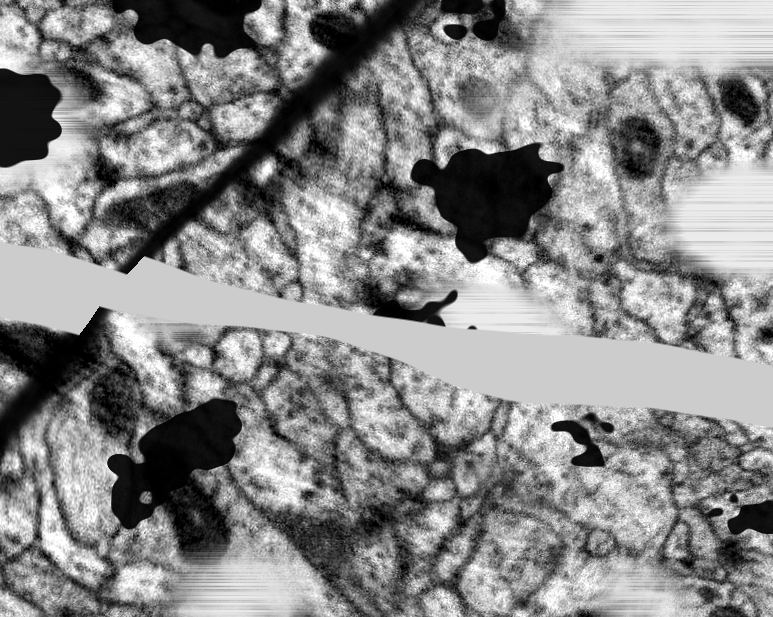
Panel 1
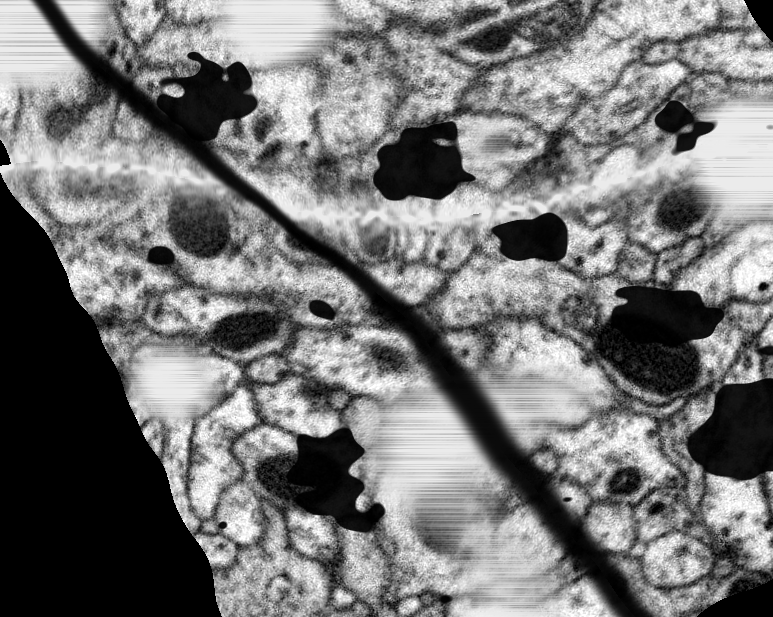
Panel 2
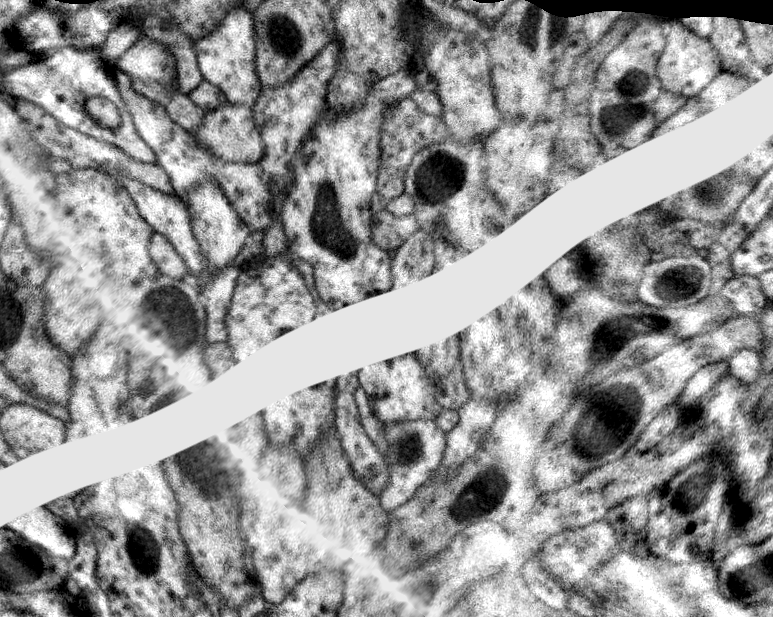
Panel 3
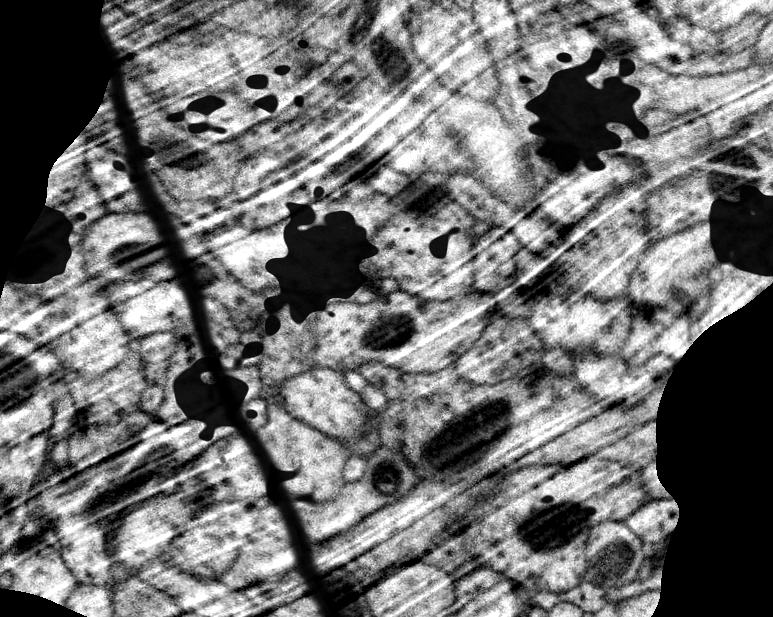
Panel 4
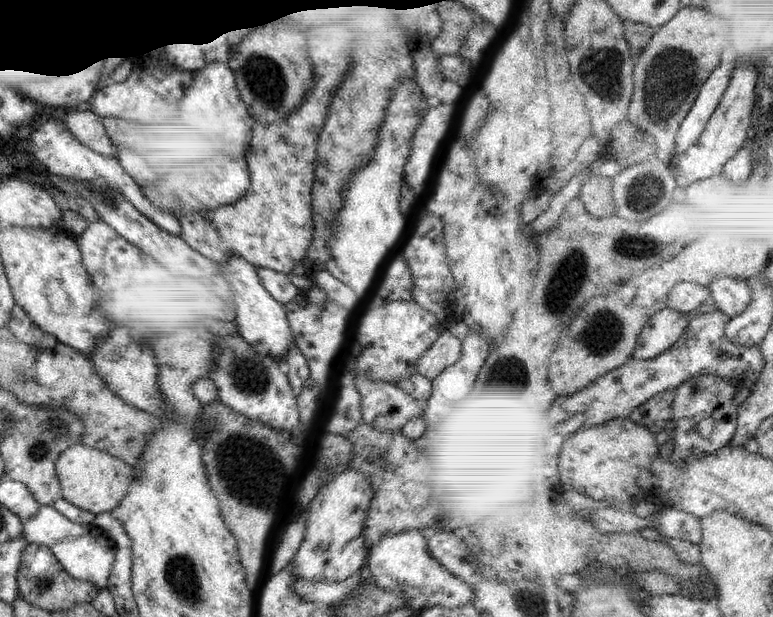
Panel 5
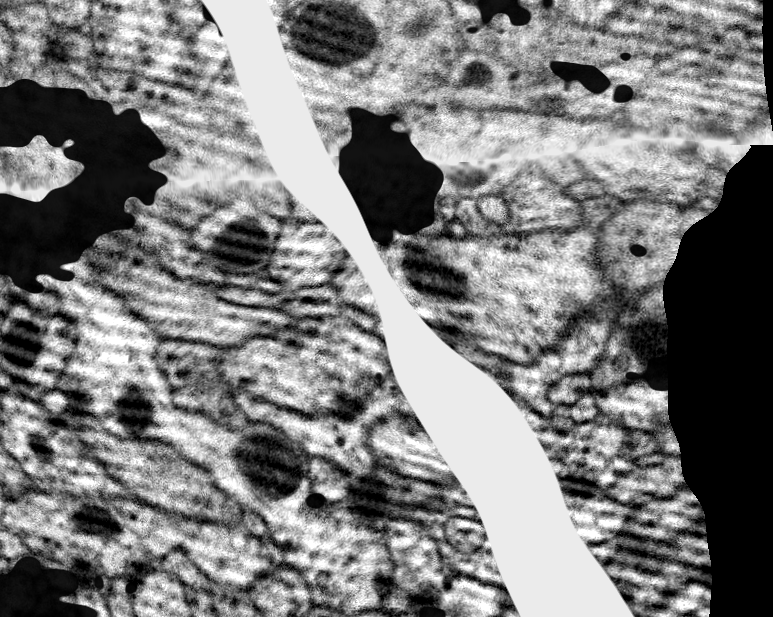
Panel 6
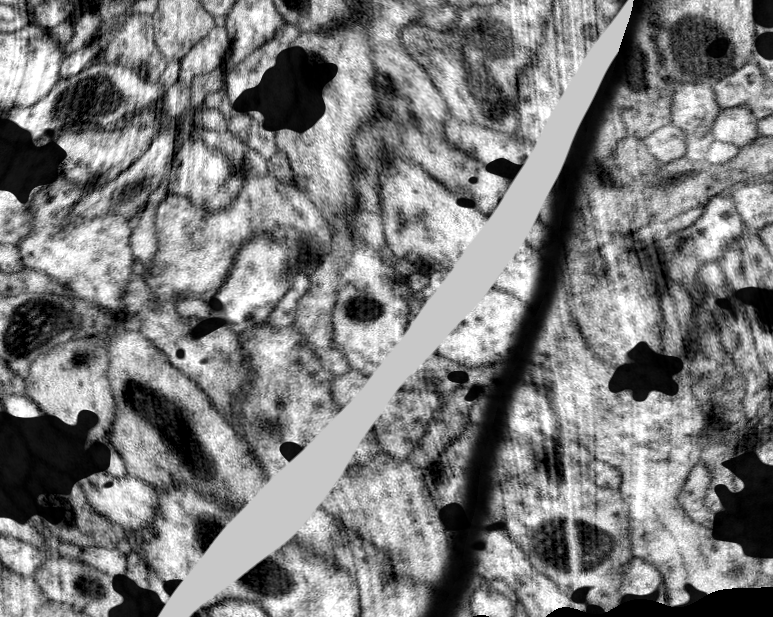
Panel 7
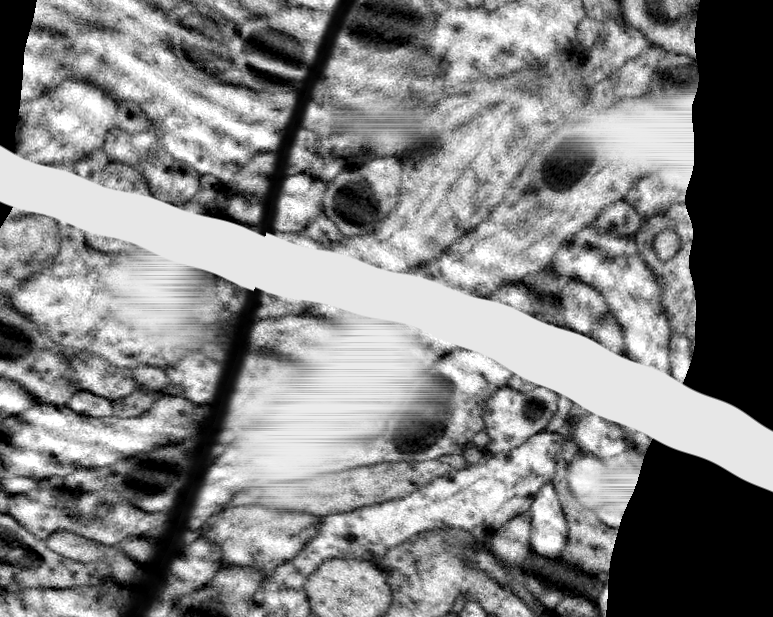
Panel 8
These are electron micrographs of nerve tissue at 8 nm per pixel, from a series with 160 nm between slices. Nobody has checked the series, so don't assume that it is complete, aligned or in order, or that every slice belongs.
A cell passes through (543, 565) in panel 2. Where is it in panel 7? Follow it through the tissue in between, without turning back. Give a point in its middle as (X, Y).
(68, 383)

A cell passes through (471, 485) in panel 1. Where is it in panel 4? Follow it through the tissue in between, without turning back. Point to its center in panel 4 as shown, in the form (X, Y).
(495, 253)

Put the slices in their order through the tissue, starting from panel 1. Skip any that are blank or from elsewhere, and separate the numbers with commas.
1, 7, 4, 5, 3, 6, 8, 2

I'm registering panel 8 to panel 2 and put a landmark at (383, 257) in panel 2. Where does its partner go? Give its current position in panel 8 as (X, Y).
(343, 232)

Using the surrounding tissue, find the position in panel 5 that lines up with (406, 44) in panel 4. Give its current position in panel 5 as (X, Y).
(587, 300)

